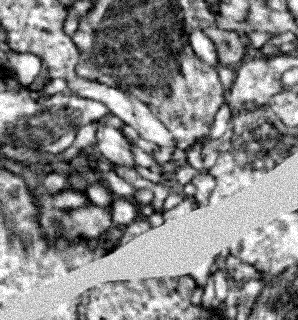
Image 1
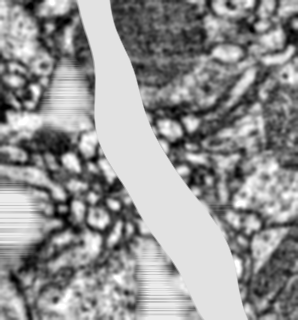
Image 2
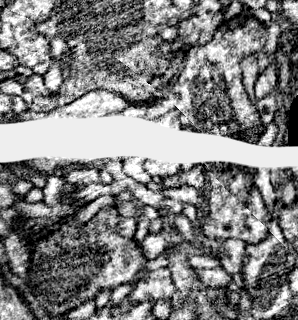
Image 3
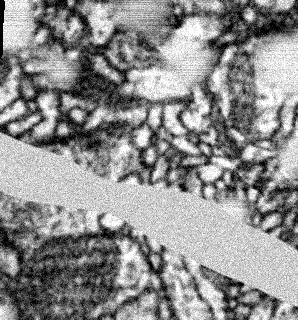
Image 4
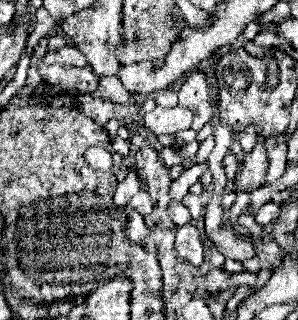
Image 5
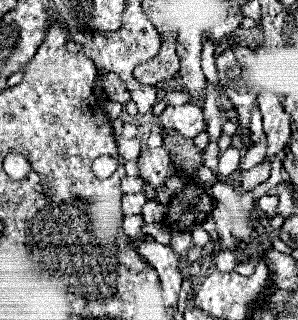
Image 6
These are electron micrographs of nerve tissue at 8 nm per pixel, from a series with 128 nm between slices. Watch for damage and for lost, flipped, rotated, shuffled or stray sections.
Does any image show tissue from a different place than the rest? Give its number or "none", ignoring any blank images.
none

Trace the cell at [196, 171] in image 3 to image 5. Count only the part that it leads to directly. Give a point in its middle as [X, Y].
[194, 93]

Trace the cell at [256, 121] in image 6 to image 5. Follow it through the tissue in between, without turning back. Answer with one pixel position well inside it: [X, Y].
[246, 136]

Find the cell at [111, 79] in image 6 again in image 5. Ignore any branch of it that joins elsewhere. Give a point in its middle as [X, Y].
[69, 68]

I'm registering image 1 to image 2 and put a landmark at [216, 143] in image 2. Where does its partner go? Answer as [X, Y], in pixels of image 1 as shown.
[202, 157]

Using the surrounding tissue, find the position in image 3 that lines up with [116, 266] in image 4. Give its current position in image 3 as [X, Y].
[111, 262]

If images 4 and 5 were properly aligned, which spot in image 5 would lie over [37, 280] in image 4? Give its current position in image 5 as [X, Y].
[26, 238]

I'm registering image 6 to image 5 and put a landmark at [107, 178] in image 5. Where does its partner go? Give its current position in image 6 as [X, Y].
[115, 188]

